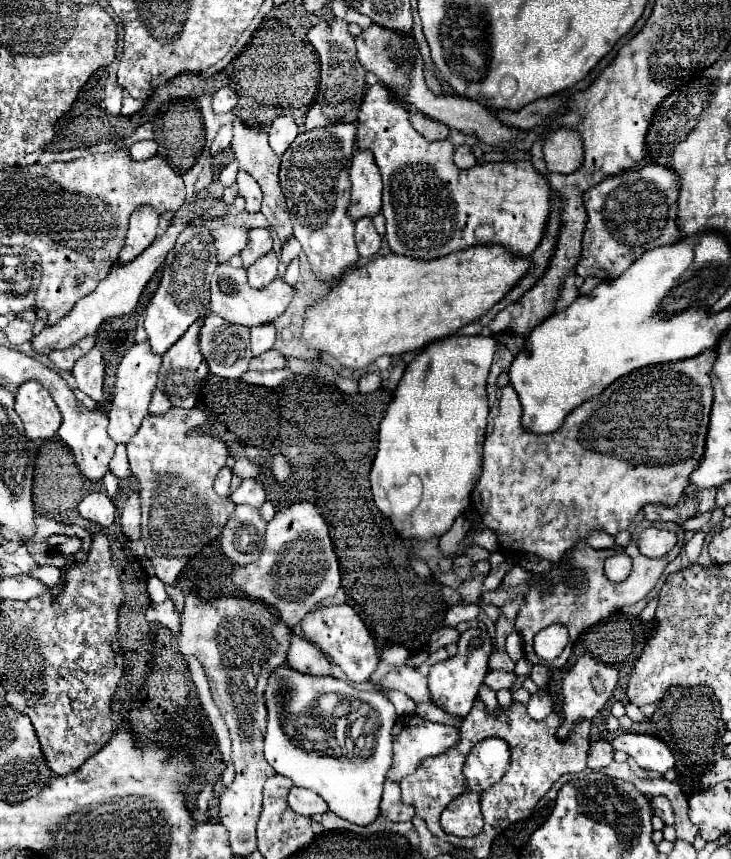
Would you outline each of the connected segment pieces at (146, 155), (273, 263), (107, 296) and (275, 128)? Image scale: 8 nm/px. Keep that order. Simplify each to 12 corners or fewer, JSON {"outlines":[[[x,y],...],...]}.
{"outlines":[[[153,140],[135,142],[129,148],[133,160],[149,160],[157,152]],[[275,252],[247,268],[253,288],[267,286],[277,276]],[[221,196],[195,198],[133,262],[113,266],[31,344],[49,354],[125,316],[195,218],[223,218]],[[279,116],[269,128],[269,144],[281,156],[297,138],[291,116]]]}

